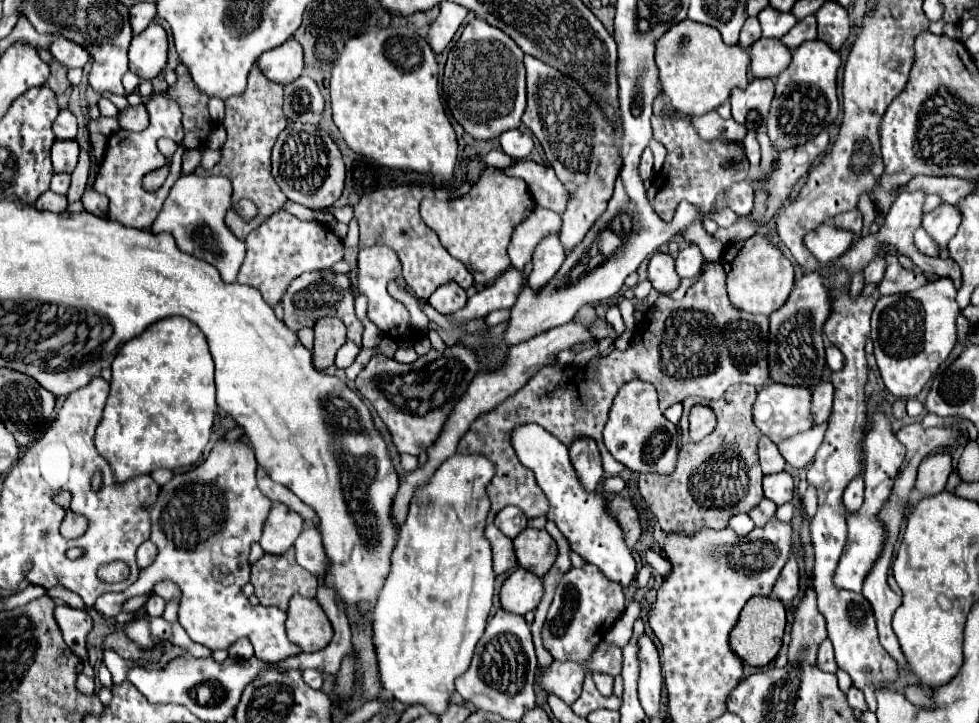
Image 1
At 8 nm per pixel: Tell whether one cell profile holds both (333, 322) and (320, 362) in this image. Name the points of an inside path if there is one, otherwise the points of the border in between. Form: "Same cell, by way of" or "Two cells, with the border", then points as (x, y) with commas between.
Same cell, by way of (326, 341)

